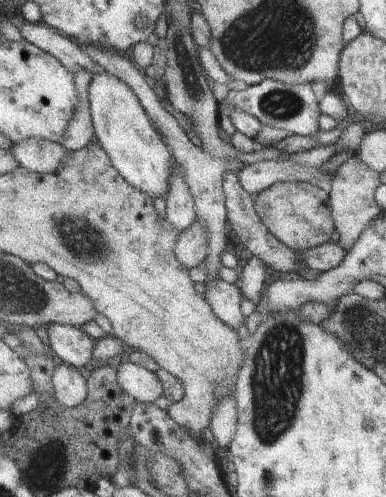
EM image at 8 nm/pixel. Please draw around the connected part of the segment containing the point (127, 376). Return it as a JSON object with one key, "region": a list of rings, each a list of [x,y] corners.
{"region":[[[127,362],[120,365],[117,373],[121,389],[128,392],[138,403],[153,404],[162,397],[164,388],[156,372],[148,371],[139,364]]]}

